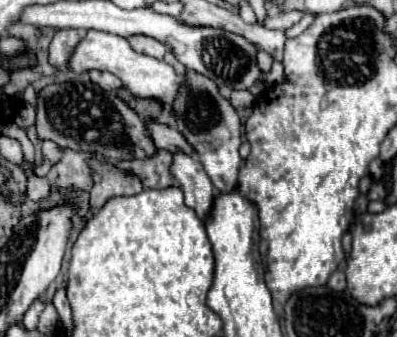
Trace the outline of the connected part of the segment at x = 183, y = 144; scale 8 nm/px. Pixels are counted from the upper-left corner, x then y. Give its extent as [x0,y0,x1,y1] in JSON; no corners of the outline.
[146,121,194,155]

